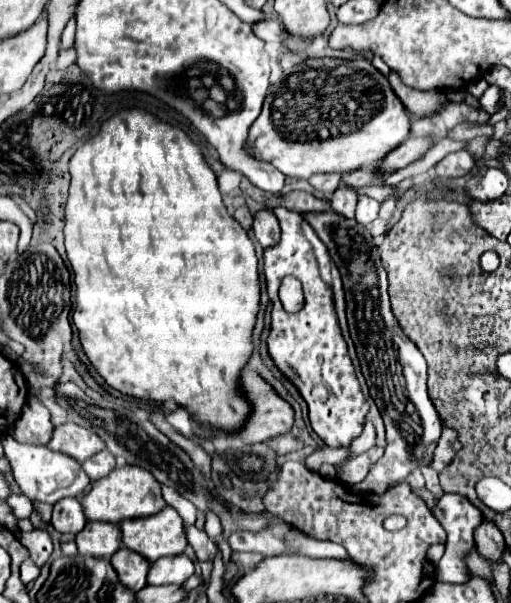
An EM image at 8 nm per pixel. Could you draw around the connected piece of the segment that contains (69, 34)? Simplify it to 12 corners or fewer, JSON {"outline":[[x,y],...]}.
{"outline":[[72,17],[62,33],[61,48],[71,47],[75,40],[76,21]]}

